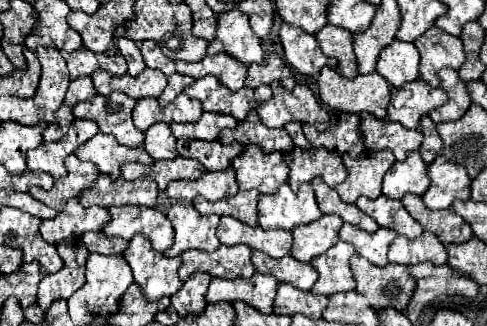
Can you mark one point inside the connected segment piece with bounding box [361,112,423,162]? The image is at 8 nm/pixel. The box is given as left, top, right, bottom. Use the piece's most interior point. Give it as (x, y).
(379, 134)

